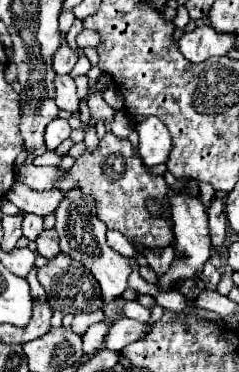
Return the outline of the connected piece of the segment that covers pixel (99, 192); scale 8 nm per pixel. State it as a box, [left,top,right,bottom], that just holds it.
[57,132,173,248]

